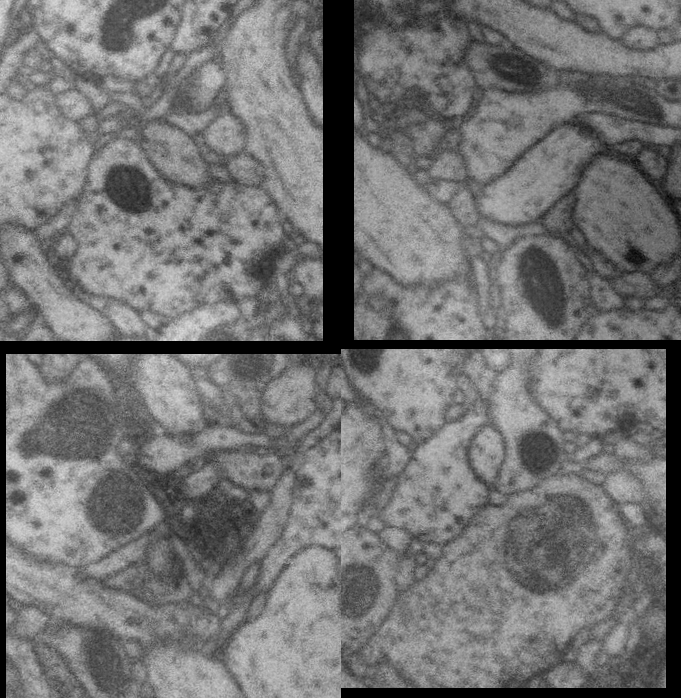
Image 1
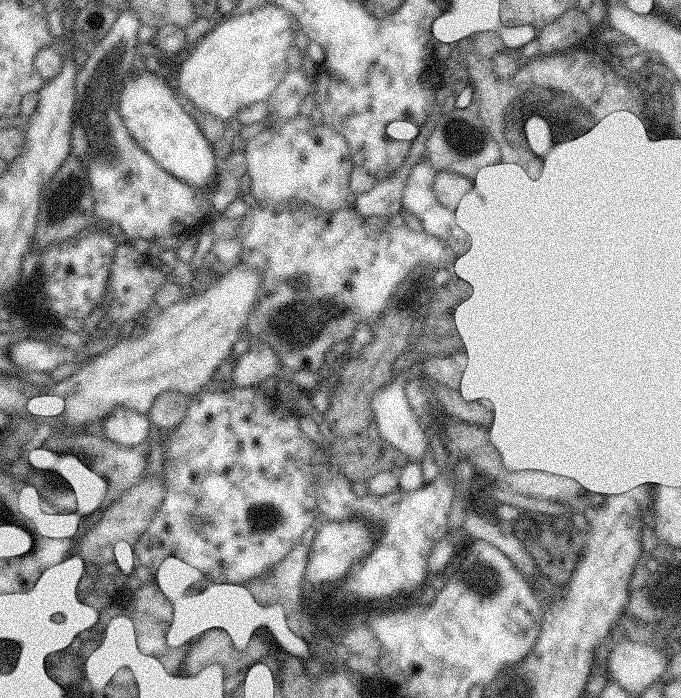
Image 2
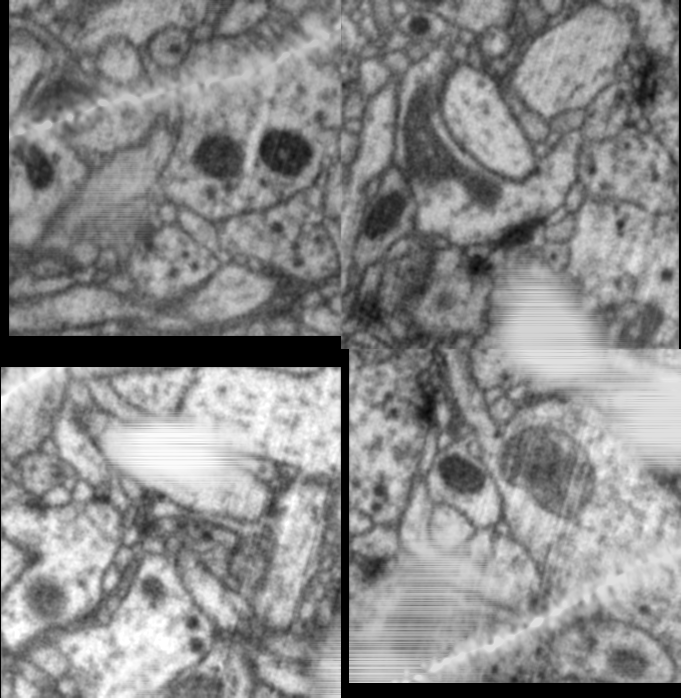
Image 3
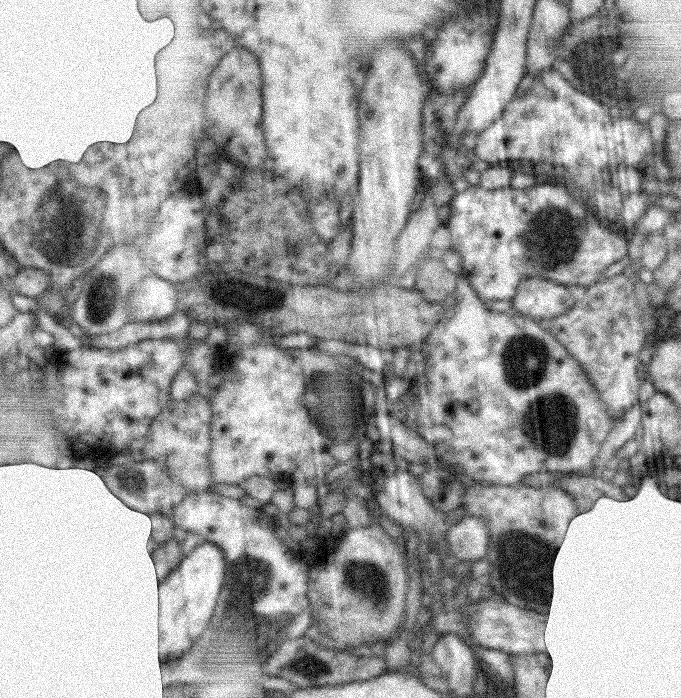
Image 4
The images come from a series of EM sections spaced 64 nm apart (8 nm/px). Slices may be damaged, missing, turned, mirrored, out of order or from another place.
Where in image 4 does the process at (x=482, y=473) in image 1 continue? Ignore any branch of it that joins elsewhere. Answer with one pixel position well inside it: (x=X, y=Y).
(x=153, y=299)

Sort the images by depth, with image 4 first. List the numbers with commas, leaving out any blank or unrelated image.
4, 3, 2, 1

